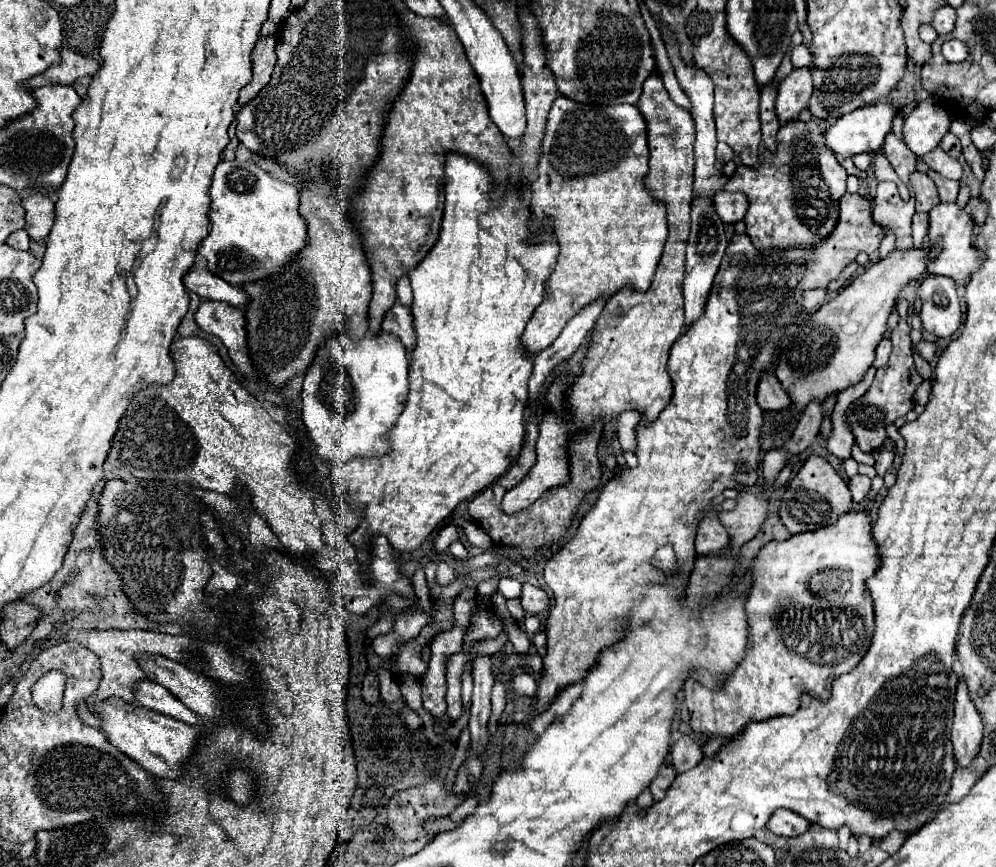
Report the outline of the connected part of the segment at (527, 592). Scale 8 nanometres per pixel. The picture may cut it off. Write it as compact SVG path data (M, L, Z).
M528 582L522 586L520 600L522 600L522 608L528 614L538 616L538 614L550 610L550 598L548 598L548 594L542 588L536 588L536 586L528 584Z

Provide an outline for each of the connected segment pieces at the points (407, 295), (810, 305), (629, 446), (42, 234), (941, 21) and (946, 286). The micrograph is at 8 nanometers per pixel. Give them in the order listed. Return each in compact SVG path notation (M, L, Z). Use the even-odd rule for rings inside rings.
M406 274L398 280L398 284L396 284L396 294L398 294L398 300L400 300L400 302L404 302L404 304L410 306L410 302L412 302L412 290L410 290L410 280L408 280Z
M808 290L808 292L804 292L804 296L800 298L802 310L814 310L816 304L818 304L818 308L820 308L820 304L824 304L824 302L826 302L826 292L824 292L824 290Z
M625 411L621 413L617 421L617 437L622 450L634 452L636 446L635 427L640 420L640 416L635 411Z
M32 194L22 200L26 208L24 230L32 240L46 240L54 226L54 202L42 194Z
M952 6L940 8L936 12L936 16L934 16L932 26L934 26L934 30L938 34L950 34L954 30L954 26L956 26L956 10Z
M928 274L920 282L920 298L924 330L936 338L950 338L962 322L960 300L952 278Z

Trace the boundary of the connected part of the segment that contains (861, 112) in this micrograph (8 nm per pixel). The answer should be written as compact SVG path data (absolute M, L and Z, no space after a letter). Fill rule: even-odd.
M878 102L878 104L858 108L850 114L844 114L826 130L826 144L832 148L834 154L842 158L848 158L860 152L876 152L882 148L886 134L892 130L892 120L898 112L900 112L898 106L890 102Z

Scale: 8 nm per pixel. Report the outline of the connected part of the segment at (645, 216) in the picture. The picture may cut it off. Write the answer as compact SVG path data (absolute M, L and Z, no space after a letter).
M558 96L550 108L548 120L546 120L546 132L542 138L542 150L540 150L540 160L538 160L538 174L536 180L532 182L530 190L532 190L532 210L536 212L536 220L544 220L544 216L552 216L554 218L554 232L556 232L556 240L560 240L560 254L558 254L558 262L554 272L550 274L550 278L546 280L546 294L542 304L534 310L532 318L526 324L526 332L522 334L522 344L530 354L538 354L544 348L548 348L548 344L552 344L552 340L556 340L556 336L562 332L564 324L588 302L606 296L610 298L612 294L616 294L620 288L624 288L624 284L632 284L634 288L648 288L648 284L652 282L654 270L658 266L662 248L666 244L666 236L668 236L668 226L666 226L666 208L662 202L656 202L652 198L652 192L648 190L648 186L644 184L648 172L648 142L646 142L646 122L644 116L640 114L640 110L632 104L620 104L616 108L596 108L592 104L582 104L576 102L568 96Z

